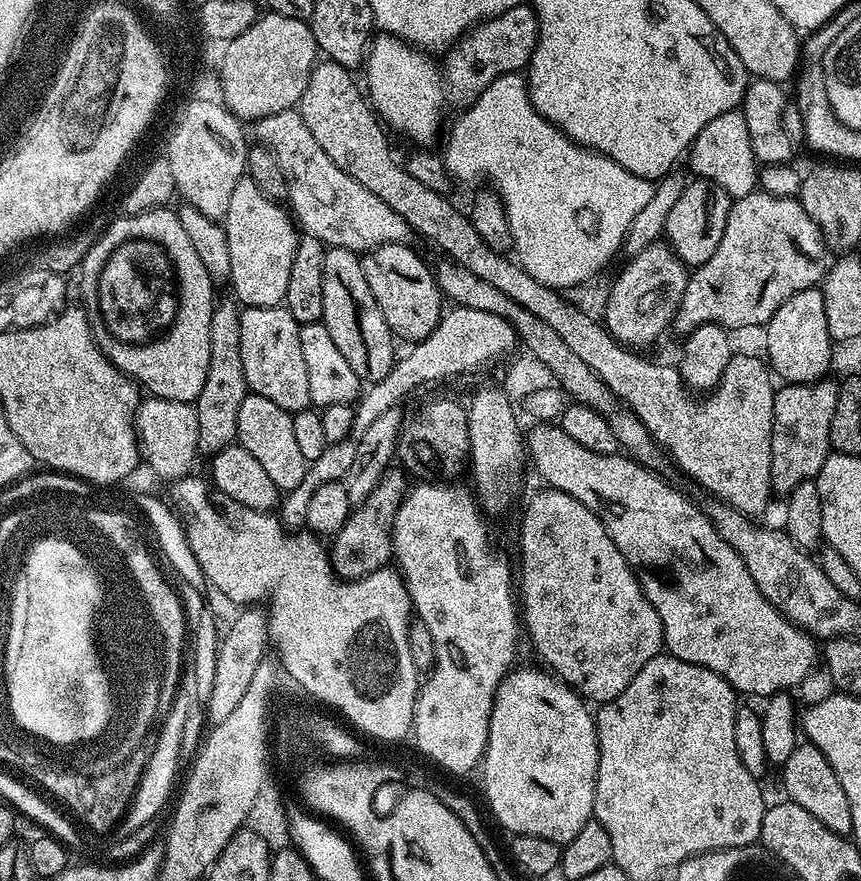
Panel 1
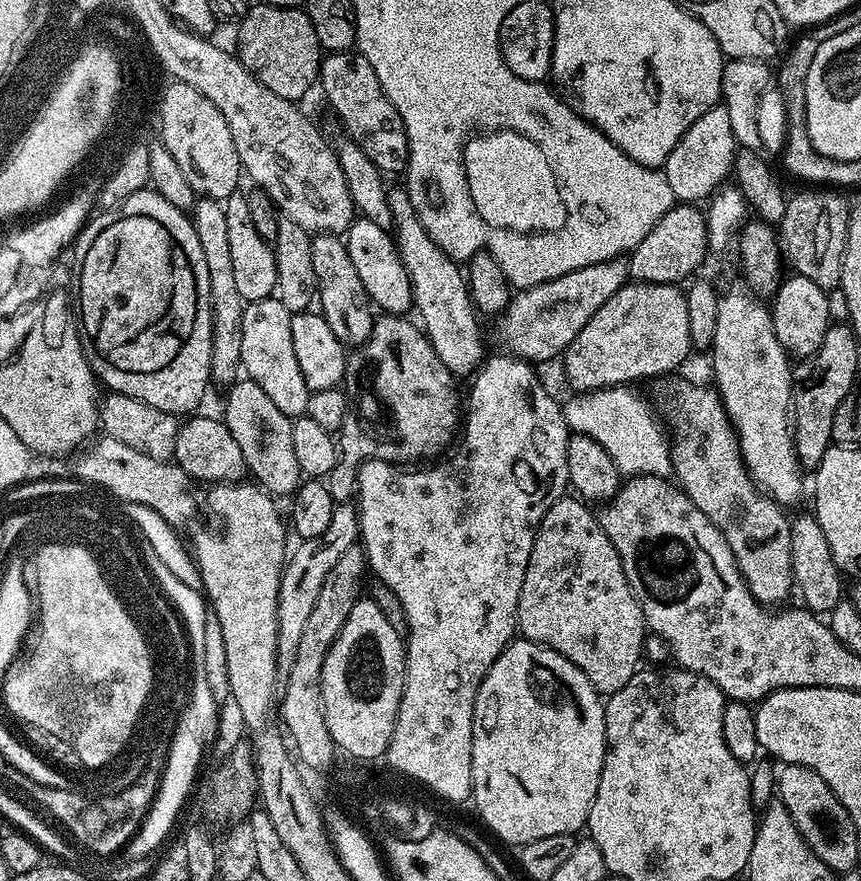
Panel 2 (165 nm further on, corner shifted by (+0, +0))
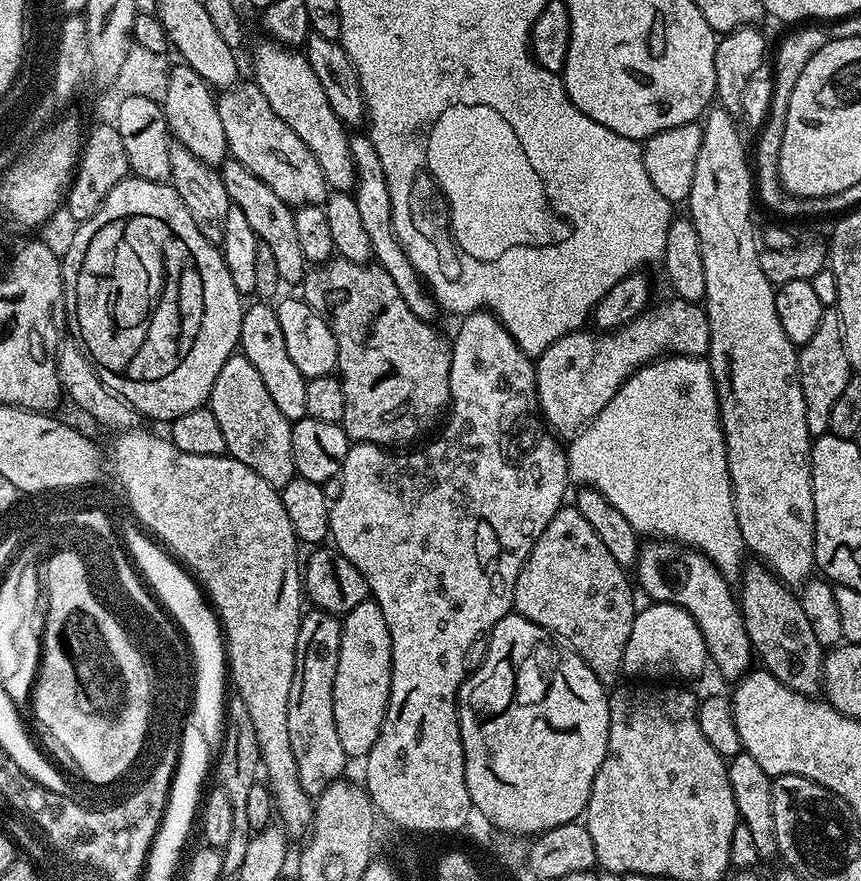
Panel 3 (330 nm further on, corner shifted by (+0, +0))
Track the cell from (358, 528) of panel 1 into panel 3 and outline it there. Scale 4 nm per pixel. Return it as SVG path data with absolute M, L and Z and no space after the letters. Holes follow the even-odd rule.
M305 611L300 617L294 678L288 695L286 730L290 734L290 750L294 750L294 762L298 766L298 780L302 782L302 790L306 790L306 794L310 797L319 798L335 780L345 775L344 767L350 764L350 757L342 750L342 741L338 738L338 726L334 722L334 674L338 670L340 657L342 620L339 615L330 612L311 611Z

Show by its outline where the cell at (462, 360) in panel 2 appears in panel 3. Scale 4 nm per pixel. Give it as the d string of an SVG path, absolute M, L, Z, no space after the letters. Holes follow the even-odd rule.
M366 134L351 137L350 154L356 167L354 195L358 214L362 214L362 226L366 226L366 230L372 239L372 254L375 263L379 264L385 272L388 272L390 278L394 278L394 285L398 286L398 291L406 300L406 304L410 306L410 310L418 318L431 321L432 315L438 312L438 304L433 293L426 287L420 273L408 261L404 247L396 239L396 232L392 229L392 203L390 202L390 190L386 186L386 174L382 170L382 158L378 158L378 150L374 150L374 142Z

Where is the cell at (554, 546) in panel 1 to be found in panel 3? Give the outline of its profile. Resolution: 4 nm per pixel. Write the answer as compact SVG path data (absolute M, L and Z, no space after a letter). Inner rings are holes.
M561 506L557 508L554 518L550 518L546 530L542 530L524 561L518 574L512 603L519 615L534 622L553 637L559 638L577 656L581 656L586 666L594 670L601 684L612 686L617 683L615 680L622 676L626 642L630 642L630 626L634 626L638 611L638 603L636 604L632 597L632 588L634 592L629 573L618 562L614 562L610 550L602 546L598 534L594 534L594 526L590 526L590 522L582 518L575 506Z

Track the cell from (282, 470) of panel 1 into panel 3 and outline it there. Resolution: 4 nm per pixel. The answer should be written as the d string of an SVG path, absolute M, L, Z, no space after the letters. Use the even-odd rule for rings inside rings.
M234 354L224 363L222 370L218 370L218 378L212 387L210 407L214 418L218 418L222 438L226 438L227 455L250 466L254 474L266 478L266 482L270 482L270 486L277 490L285 488L297 476L292 449L293 421L287 420L282 410L274 406L250 358Z

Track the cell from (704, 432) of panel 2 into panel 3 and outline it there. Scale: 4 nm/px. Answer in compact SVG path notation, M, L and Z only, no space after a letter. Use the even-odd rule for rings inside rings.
M753 563L743 569L738 581L738 603L753 653L771 676L803 696L815 697L822 688L825 649L815 638L797 593L763 563Z

